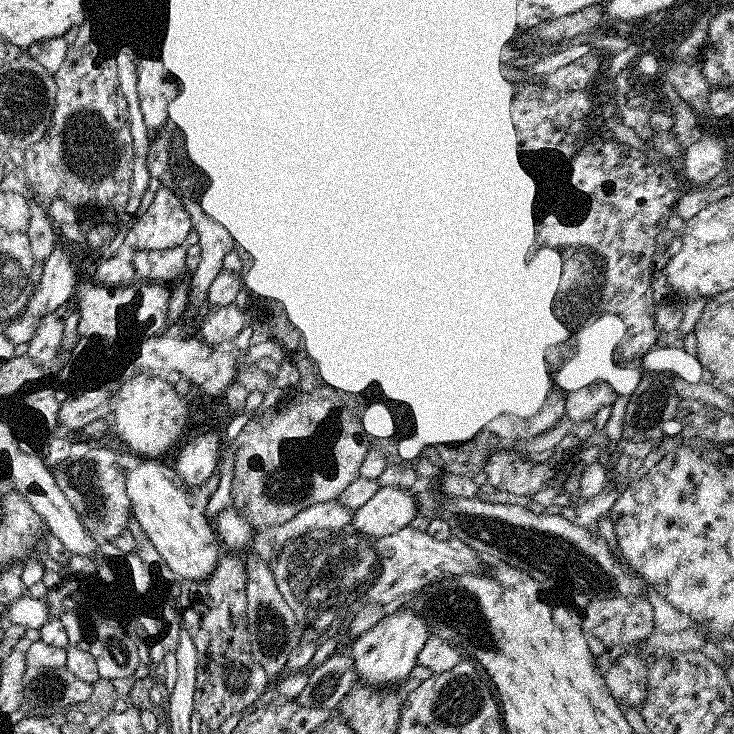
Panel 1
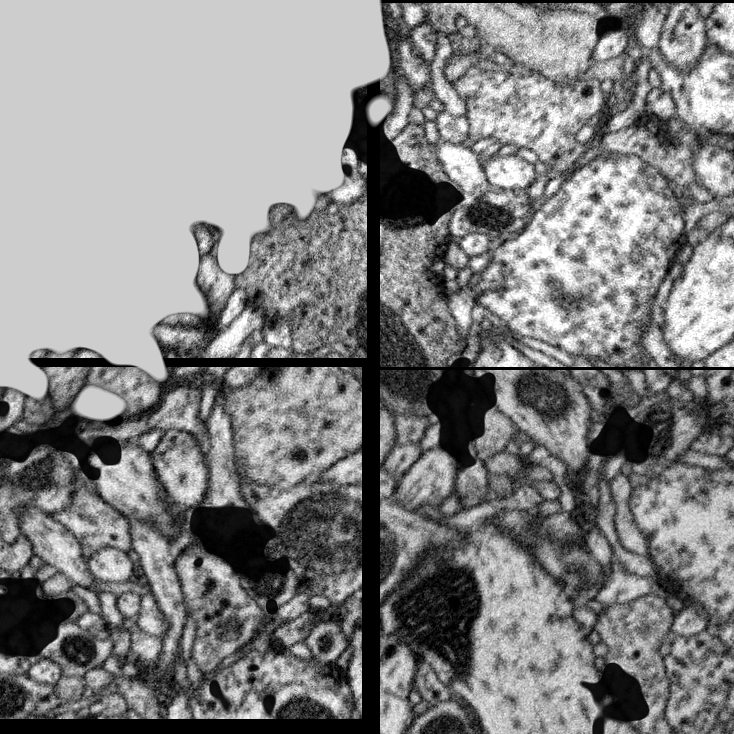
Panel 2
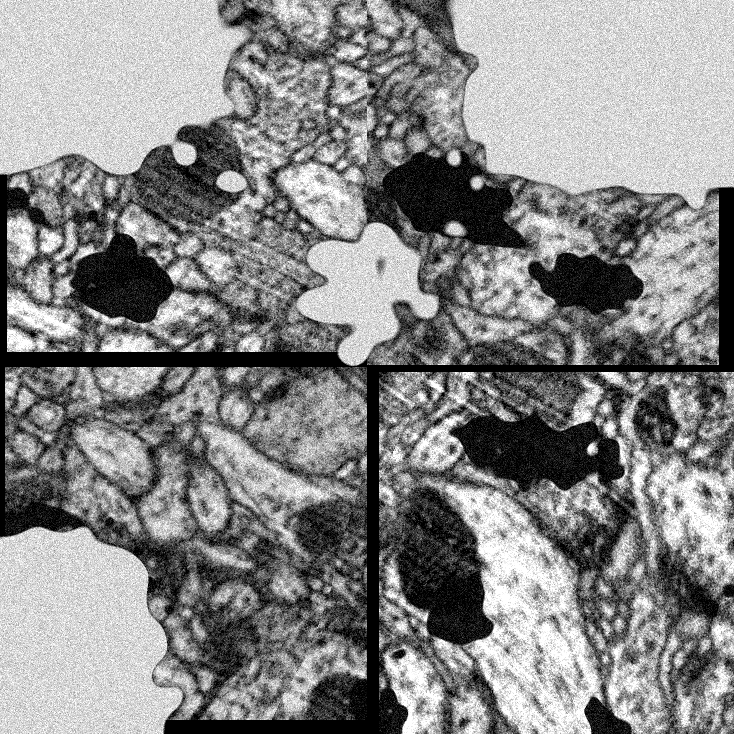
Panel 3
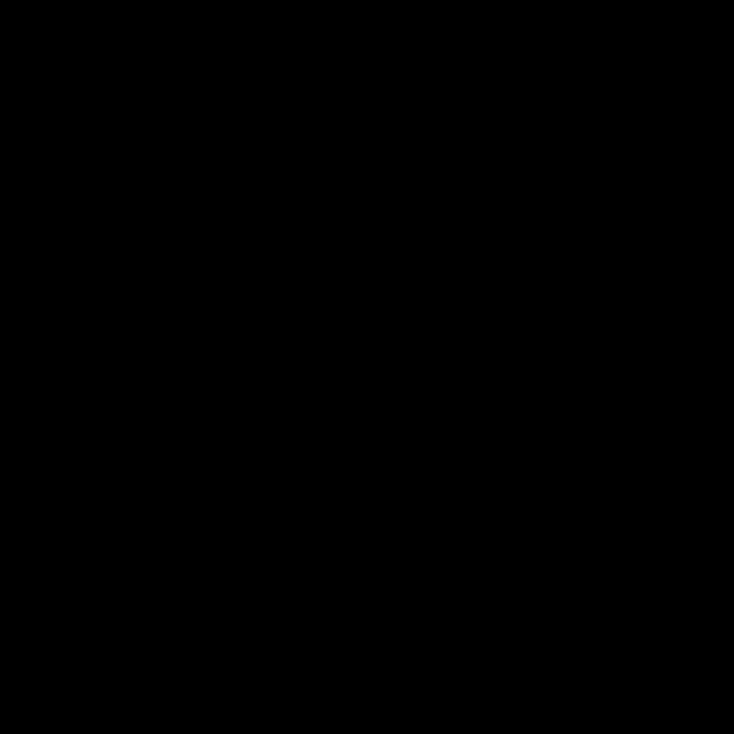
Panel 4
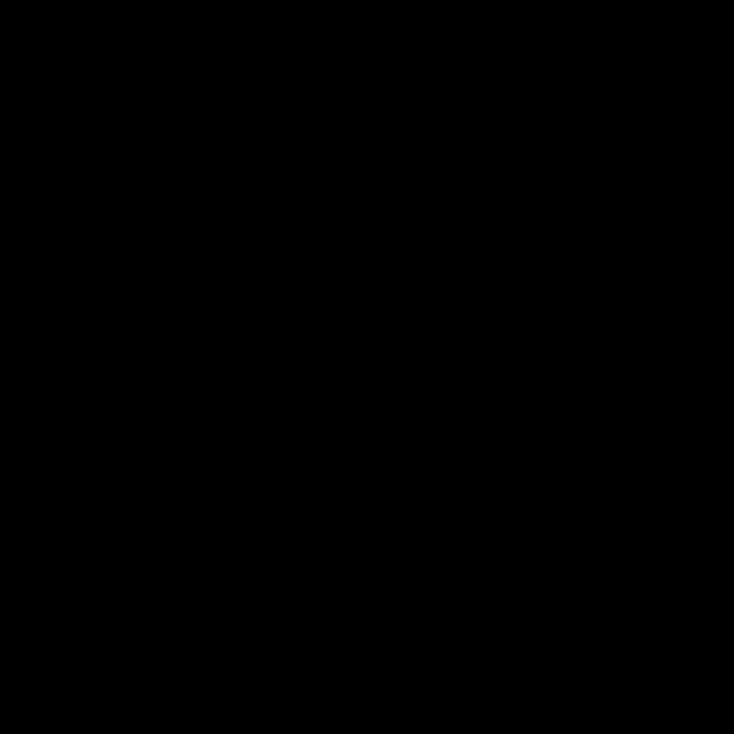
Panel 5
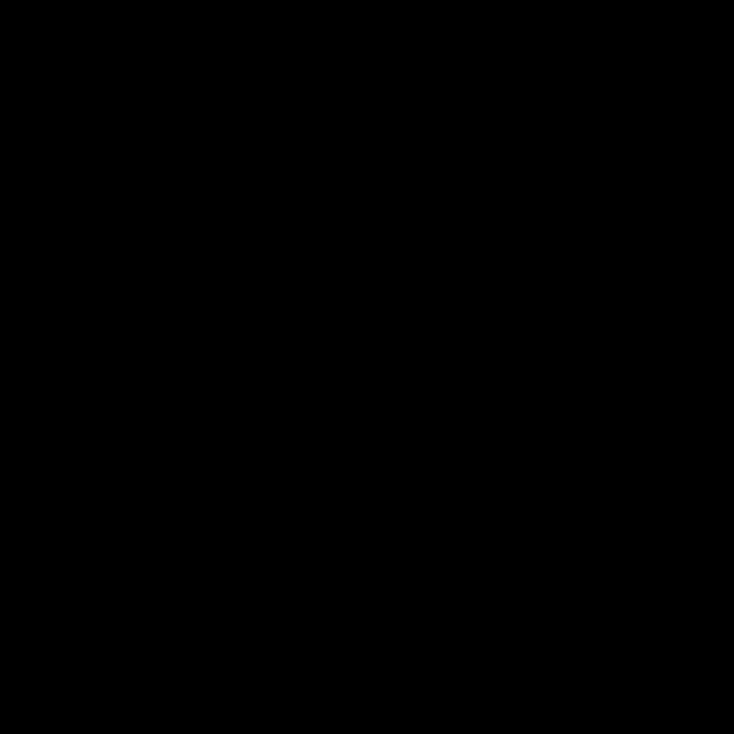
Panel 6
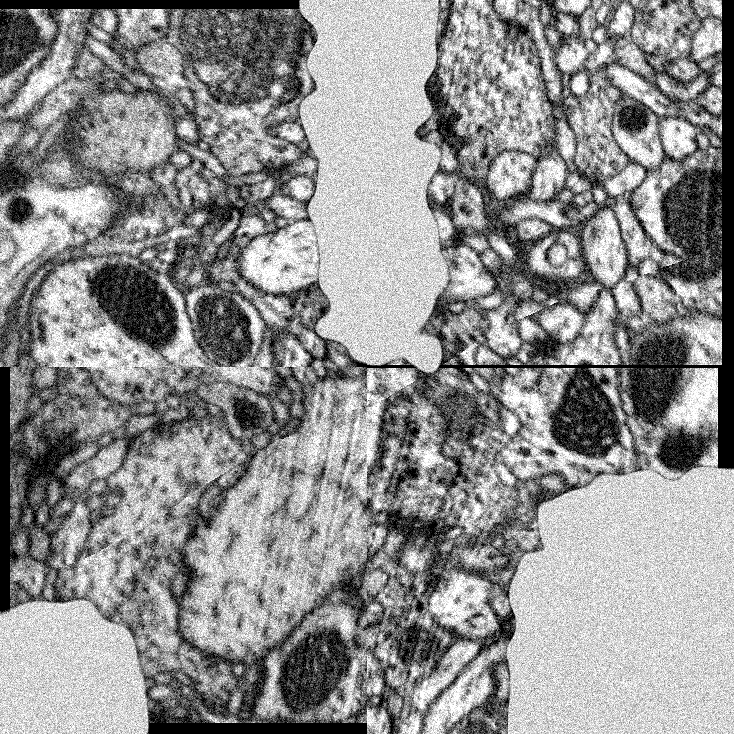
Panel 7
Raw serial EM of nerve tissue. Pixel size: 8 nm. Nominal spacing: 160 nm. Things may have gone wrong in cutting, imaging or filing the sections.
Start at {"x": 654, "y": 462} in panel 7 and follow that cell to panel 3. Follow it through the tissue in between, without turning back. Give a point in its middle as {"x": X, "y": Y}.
{"x": 118, "y": 455}

